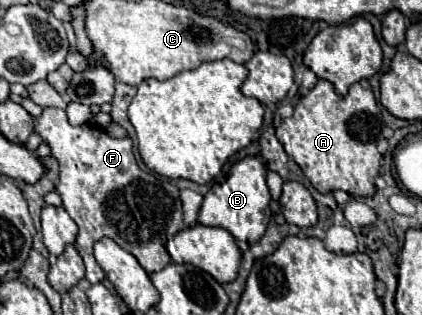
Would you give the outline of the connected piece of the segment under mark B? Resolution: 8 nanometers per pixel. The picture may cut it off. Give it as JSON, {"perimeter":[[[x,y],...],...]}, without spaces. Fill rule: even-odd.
{"perimeter":[[[247,156],[231,166],[225,182],[215,182],[211,190],[205,194],[201,210],[199,210],[199,224],[203,226],[221,226],[227,232],[231,232],[237,240],[243,242],[257,242],[269,224],[271,218],[271,194],[265,182],[267,168],[263,162],[259,162],[253,156]]]}

